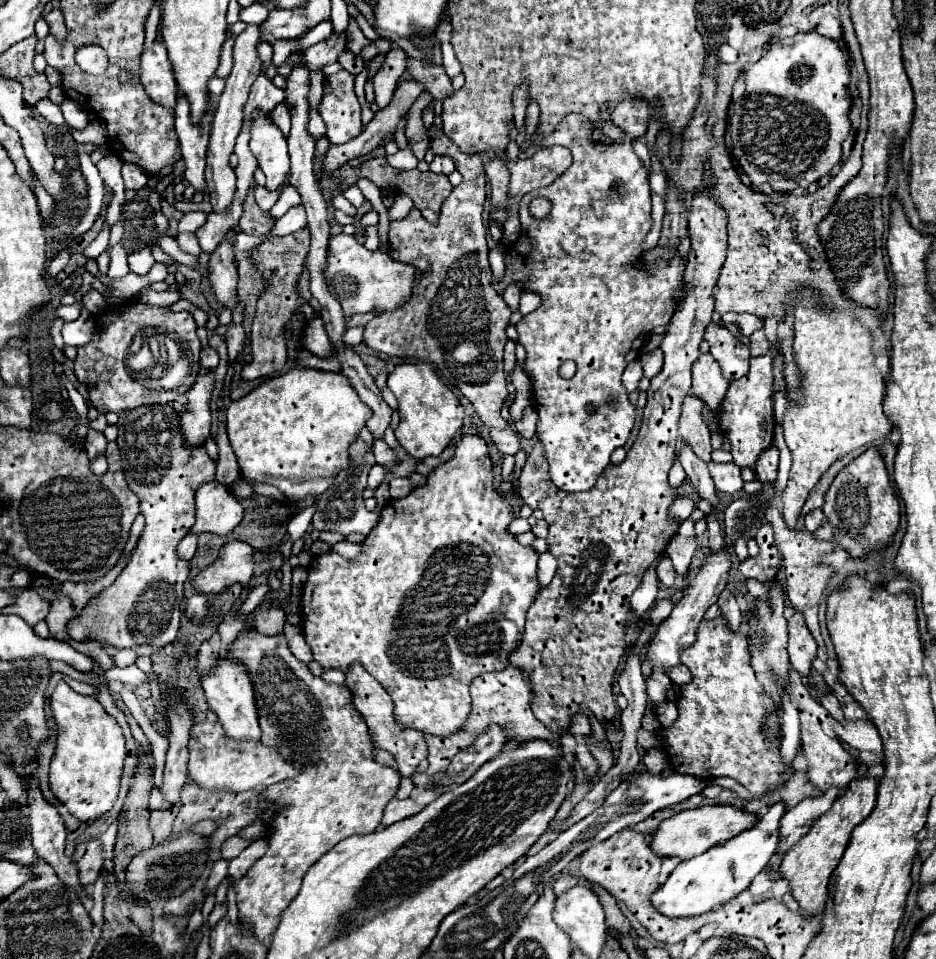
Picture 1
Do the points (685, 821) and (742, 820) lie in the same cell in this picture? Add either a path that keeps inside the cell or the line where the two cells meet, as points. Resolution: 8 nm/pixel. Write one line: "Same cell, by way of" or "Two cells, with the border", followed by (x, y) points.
Same cell, by way of (712, 817)

